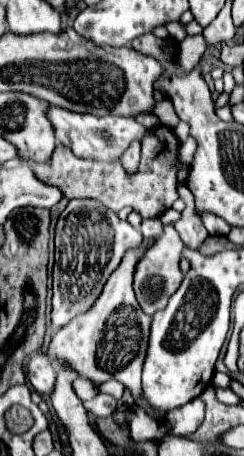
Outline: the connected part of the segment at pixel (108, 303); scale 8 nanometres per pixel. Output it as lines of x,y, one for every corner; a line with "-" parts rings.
146,246
138,250
130,250
130,254
126,254
122,266
118,266
118,270
108,278
106,286
102,288
92,308
72,318
68,324
64,324
52,336
48,348
52,360
62,360
68,366
74,366
74,370
78,370
82,378
88,378
98,386
110,378
120,380
134,396
134,404
140,408
144,400
140,396
142,394
140,372
146,360
152,318
144,314
142,308
138,306
132,290
132,278
134,278
134,266
138,264
138,256
142,256
144,250

